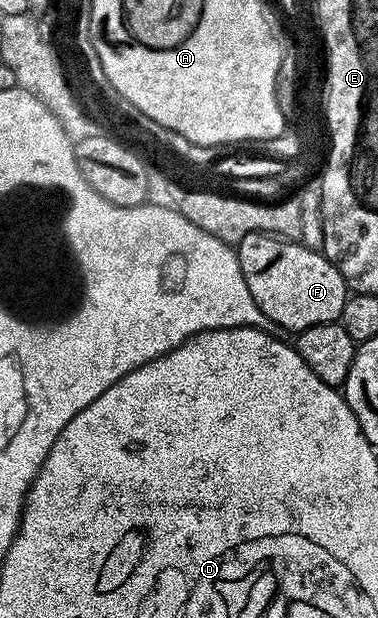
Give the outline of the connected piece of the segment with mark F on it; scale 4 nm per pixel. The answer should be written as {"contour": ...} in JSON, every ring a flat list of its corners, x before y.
{"contour":[[259,232,243,236,243,240,235,243,235,249,243,280,247,280,247,289,250,290,255,304,261,306,262,315,266,319,269,317,275,325,282,326,285,330,293,330,292,332,300,332,315,324,327,324,340,319,347,299,345,277,321,250,312,250,300,240,282,240,274,235]]}

